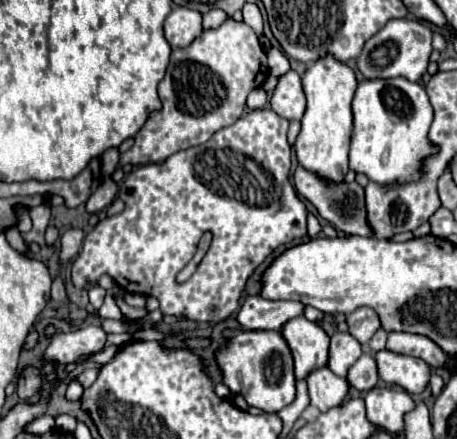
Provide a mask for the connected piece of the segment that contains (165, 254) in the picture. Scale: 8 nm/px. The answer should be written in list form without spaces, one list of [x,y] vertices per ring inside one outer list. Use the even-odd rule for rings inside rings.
[[[250,110],[232,126],[218,130],[204,144],[180,150],[158,164],[134,166],[118,192],[126,204],[124,210],[100,220],[92,232],[86,234],[82,252],[72,264],[74,286],[84,288],[86,280],[98,280],[102,274],[108,274],[126,292],[158,298],[162,314],[182,314],[188,320],[212,324],[226,320],[238,308],[244,284],[264,256],[280,244],[306,236],[306,206],[288,180],[292,148],[286,132],[288,120],[278,118],[274,110]],[[206,230],[210,230],[214,238],[198,272],[188,282],[176,284],[176,274],[194,256],[198,240]]]

